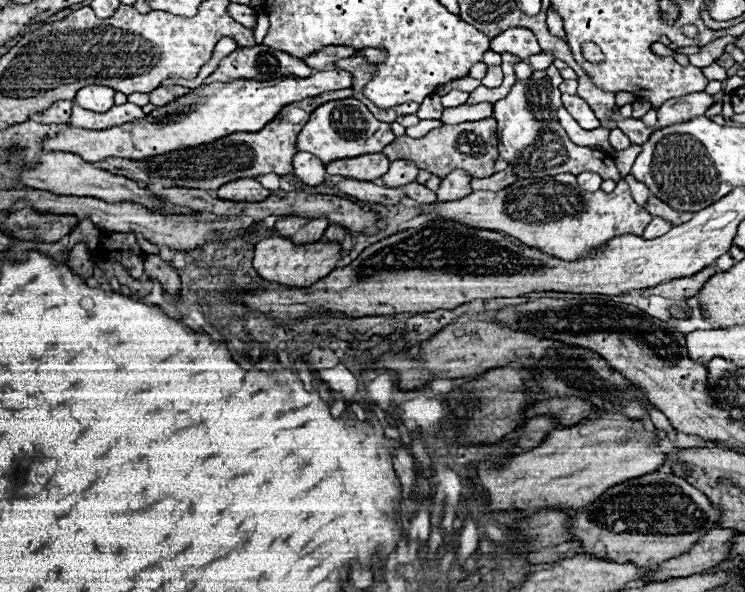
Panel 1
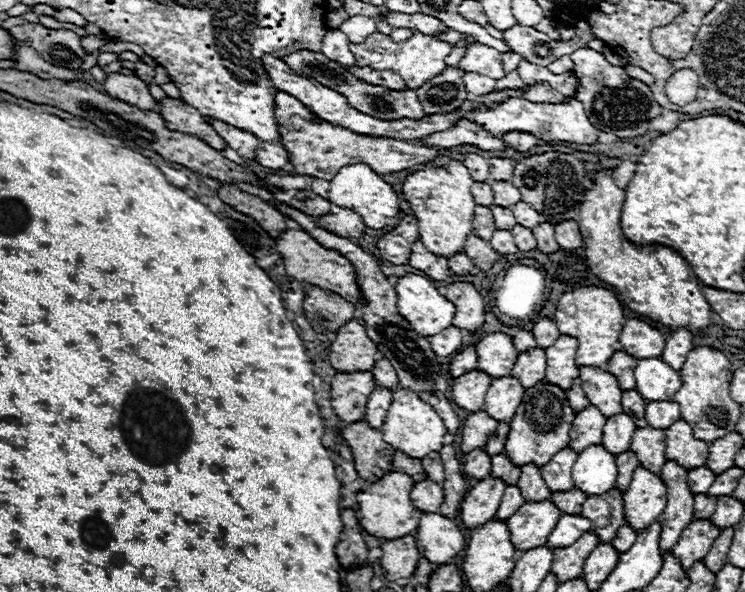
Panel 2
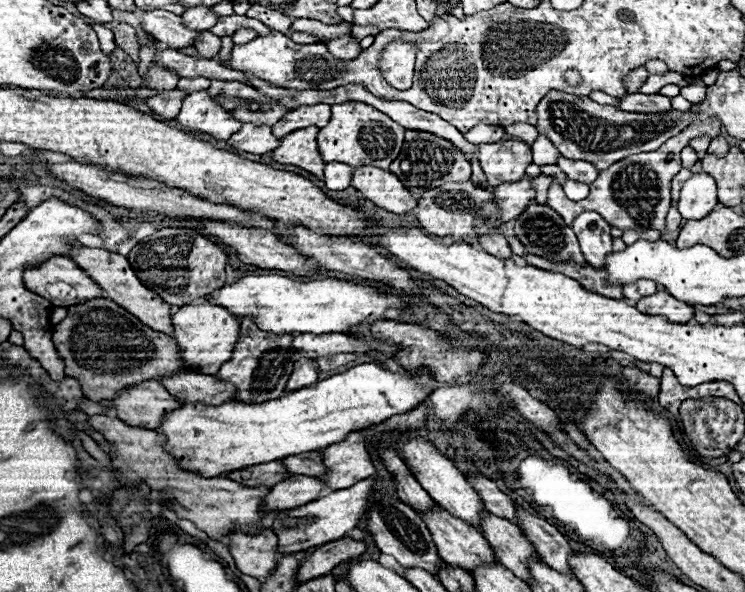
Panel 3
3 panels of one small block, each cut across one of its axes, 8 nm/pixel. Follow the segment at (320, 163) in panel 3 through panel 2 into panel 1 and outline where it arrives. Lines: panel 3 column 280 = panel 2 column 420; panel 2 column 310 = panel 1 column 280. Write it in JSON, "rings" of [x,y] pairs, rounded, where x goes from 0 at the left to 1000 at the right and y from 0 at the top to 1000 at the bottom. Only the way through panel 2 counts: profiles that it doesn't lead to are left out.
{"rings":[[[446,152],[435,155],[424,166],[413,166],[405,172],[387,176],[376,186],[376,193],[357,209],[346,223],[317,223],[309,230],[301,230],[285,243],[271,243],[268,250],[252,250],[247,257],[228,257],[220,264],[207,264],[204,270],[166,270],[166,267],[142,267],[132,274],[129,280],[137,287],[145,287],[156,297],[169,297],[180,307],[193,311],[217,311],[220,318],[228,314],[244,314],[244,318],[268,318],[268,321],[293,321],[295,314],[322,304],[322,301],[341,301],[349,294],[392,294],[392,267],[400,257],[397,253],[397,233],[400,223],[413,206],[416,193],[443,169],[462,169],[470,166],[472,152]]]}

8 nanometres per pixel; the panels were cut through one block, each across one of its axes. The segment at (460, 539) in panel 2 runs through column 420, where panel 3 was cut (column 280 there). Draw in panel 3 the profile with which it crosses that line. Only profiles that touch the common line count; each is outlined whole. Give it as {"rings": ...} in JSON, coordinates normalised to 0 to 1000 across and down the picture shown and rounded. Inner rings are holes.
{"rings":[[[491,807],[491,811],[483,811],[481,818],[475,818],[475,821],[470,821],[470,824],[443,831],[443,834],[435,838],[435,841],[427,841],[427,845],[413,848],[413,851],[408,851],[408,855],[384,861],[384,865],[379,868],[379,875],[370,875],[370,878],[365,882],[365,895],[368,895],[370,905],[373,905],[376,936],[384,939],[384,936],[408,932],[408,929],[413,929],[413,926],[427,926],[427,922],[432,922],[432,919],[438,919],[438,916],[446,916],[446,912],[459,909],[467,895],[478,892],[481,878],[486,875],[486,868],[489,868],[491,858],[494,858],[494,838],[499,834],[499,818],[502,818],[502,811],[499,811],[499,807]],[[381,875],[419,875],[419,882],[384,889],[384,885],[381,885]]]}

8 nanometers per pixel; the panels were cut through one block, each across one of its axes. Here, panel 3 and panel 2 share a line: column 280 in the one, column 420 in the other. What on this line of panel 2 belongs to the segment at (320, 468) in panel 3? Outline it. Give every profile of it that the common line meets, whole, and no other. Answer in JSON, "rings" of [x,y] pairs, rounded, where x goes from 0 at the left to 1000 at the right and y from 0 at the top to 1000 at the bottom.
{"rings":[[[577,764],[574,770],[564,774],[566,787],[569,787],[569,797],[572,804],[585,814],[585,818],[593,818],[596,814],[596,787],[593,787],[593,774],[588,764]]]}

